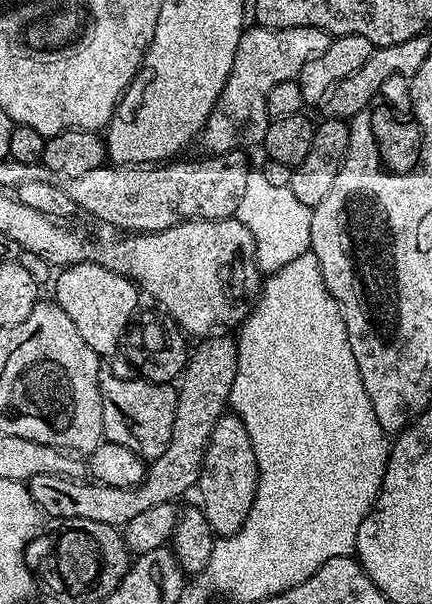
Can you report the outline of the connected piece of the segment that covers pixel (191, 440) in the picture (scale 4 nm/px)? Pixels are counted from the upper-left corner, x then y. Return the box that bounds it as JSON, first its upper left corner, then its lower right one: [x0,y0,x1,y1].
[27,334,237,526]

